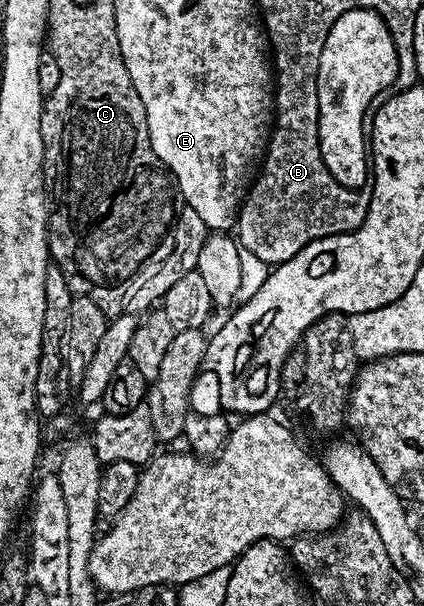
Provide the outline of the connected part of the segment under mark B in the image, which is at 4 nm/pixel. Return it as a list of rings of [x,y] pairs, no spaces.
[[[307,40],[296,41],[294,46],[288,46],[284,49],[275,49],[274,51],[274,87],[275,90],[279,90],[284,87],[284,99],[274,99],[274,126],[272,134],[269,136],[268,149],[265,152],[265,157],[262,161],[262,170],[257,174],[253,185],[249,187],[246,198],[243,200],[242,206],[238,212],[238,243],[243,250],[249,251],[250,254],[260,258],[262,262],[269,265],[279,265],[290,261],[290,257],[294,257],[299,251],[306,245],[310,245],[315,239],[325,239],[327,235],[342,234],[344,232],[356,231],[362,225],[368,206],[371,203],[371,193],[362,193],[362,197],[358,195],[348,195],[348,193],[342,193],[340,187],[340,179],[334,175],[335,171],[332,171],[331,167],[327,166],[324,162],[324,156],[322,155],[322,149],[320,148],[322,143],[322,109],[318,108],[316,103],[318,99],[318,91],[316,85],[318,82],[319,71],[319,57],[322,55],[322,47],[324,42],[307,42]]]

